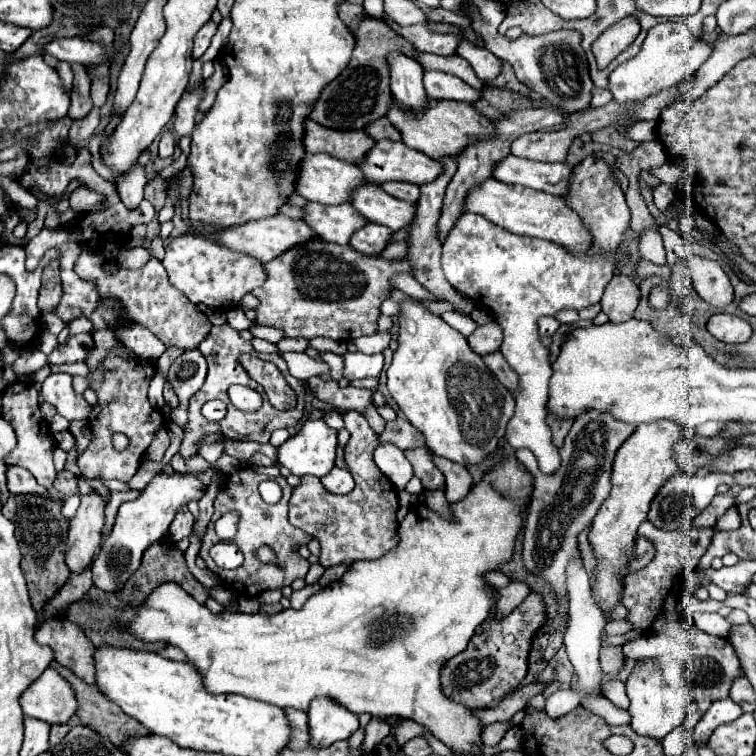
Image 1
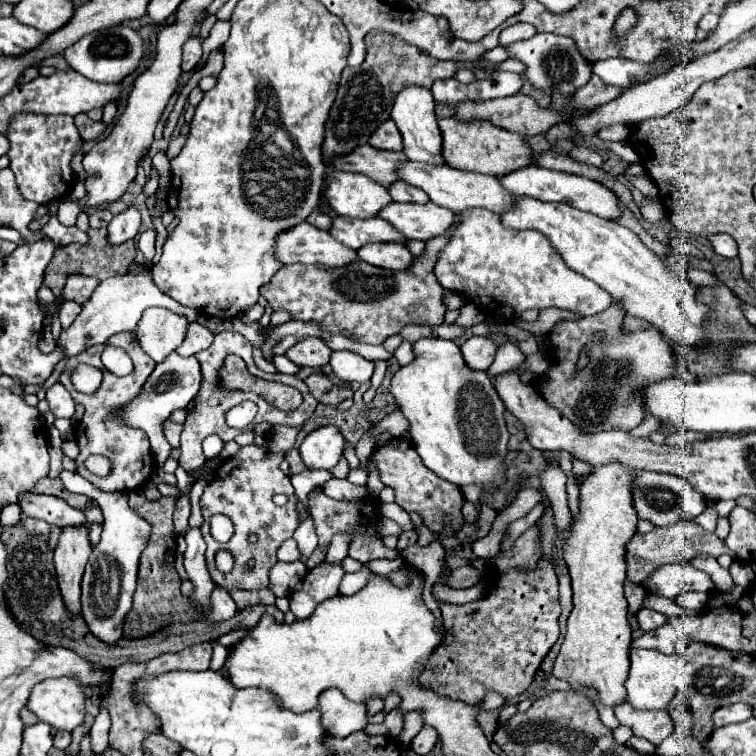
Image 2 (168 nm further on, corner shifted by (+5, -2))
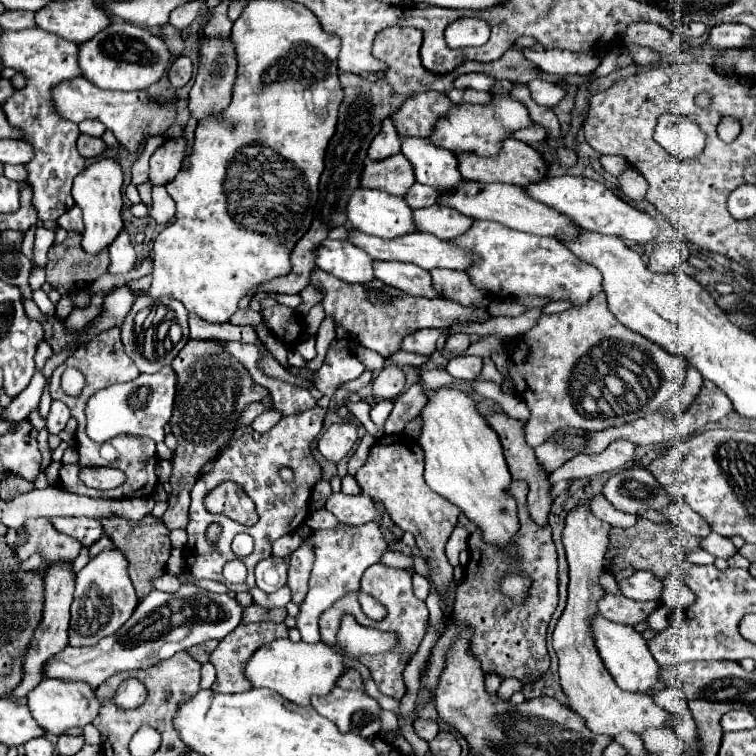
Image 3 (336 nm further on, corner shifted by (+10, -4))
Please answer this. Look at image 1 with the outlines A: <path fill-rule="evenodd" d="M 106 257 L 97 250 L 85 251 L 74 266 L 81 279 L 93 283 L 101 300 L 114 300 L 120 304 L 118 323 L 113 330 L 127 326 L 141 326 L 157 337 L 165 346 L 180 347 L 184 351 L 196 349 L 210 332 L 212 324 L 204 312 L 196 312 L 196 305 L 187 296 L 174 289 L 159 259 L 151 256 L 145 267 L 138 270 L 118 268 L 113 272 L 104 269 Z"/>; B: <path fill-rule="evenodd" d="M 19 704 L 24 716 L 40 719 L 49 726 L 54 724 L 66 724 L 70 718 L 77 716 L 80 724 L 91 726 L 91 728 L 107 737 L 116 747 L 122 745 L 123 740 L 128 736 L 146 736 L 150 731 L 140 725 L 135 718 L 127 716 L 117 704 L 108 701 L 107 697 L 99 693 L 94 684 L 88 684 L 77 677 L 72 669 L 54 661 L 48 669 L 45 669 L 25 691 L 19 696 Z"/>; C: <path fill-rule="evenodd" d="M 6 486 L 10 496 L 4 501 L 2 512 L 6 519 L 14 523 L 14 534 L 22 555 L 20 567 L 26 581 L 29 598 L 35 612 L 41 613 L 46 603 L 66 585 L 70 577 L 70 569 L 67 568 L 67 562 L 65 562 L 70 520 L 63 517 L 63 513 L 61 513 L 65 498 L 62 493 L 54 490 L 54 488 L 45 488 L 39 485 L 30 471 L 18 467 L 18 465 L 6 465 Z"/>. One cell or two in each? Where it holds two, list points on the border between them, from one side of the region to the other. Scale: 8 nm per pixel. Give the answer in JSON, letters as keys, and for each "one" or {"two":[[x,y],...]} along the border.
{"A":"one","B":{"two":[[50,666],[65,679],[74,693],[77,706],[75,709],[76,714]]},"C":{"two":[[10,494],[29,493],[63,500]]}}

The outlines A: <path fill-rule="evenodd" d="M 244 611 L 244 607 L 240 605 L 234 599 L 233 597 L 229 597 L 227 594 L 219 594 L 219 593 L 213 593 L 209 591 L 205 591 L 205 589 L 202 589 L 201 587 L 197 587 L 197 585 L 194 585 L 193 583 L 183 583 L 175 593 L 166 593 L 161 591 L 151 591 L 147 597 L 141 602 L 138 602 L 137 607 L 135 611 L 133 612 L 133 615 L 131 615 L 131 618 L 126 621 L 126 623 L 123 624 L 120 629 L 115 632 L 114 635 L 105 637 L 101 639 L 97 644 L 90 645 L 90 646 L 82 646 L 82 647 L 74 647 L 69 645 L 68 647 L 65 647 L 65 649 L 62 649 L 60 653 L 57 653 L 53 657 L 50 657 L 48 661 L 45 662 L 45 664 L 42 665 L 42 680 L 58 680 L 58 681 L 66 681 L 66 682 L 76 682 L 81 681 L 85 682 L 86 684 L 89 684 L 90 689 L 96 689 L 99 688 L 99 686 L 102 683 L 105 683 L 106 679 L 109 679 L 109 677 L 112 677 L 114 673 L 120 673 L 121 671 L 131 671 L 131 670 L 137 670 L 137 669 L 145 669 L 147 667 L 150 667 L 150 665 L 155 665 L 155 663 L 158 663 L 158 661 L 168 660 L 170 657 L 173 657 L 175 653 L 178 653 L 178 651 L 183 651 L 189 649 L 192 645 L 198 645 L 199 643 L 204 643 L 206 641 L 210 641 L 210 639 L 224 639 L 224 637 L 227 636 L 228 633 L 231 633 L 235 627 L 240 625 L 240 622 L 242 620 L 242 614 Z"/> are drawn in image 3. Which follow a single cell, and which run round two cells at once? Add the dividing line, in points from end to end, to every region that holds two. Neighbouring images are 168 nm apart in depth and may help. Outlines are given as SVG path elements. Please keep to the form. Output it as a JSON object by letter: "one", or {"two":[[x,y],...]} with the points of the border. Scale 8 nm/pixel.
{"A":"one"}

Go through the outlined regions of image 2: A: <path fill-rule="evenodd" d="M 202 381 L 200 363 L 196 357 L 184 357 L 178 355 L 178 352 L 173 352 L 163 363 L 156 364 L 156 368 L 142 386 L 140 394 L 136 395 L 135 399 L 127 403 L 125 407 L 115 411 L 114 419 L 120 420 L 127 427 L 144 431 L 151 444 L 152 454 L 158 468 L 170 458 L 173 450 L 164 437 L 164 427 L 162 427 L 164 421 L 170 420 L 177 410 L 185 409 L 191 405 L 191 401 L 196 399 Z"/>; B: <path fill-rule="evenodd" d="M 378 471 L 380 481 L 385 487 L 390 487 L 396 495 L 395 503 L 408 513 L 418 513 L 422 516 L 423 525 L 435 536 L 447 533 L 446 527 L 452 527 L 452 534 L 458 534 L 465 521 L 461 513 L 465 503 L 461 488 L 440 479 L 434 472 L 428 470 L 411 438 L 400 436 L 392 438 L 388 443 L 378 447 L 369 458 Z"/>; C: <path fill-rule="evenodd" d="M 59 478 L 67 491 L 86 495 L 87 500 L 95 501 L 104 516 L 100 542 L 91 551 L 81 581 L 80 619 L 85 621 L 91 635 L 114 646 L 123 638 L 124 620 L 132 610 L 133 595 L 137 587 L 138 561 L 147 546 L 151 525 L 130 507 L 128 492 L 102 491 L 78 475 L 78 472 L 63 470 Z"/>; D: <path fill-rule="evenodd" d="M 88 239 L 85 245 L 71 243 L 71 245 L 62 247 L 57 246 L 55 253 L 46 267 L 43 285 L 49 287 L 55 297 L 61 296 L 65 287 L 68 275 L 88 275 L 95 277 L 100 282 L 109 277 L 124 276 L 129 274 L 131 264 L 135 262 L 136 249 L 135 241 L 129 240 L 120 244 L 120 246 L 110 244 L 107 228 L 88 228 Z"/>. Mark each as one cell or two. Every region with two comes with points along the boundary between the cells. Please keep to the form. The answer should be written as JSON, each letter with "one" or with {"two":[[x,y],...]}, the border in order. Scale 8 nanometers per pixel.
{"A":"one","B":"one","C":"one","D":"one"}

